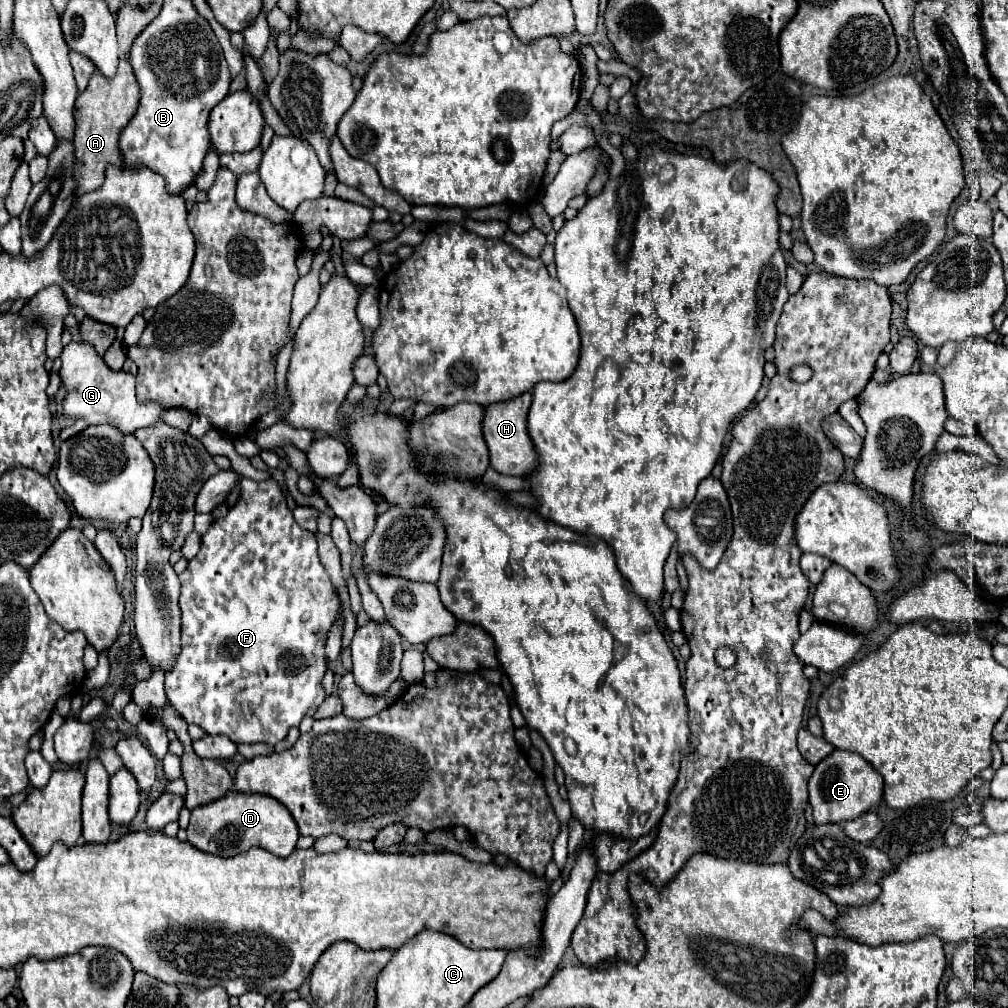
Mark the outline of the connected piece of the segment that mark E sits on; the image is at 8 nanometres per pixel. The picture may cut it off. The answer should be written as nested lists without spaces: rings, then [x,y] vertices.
[[[833,750],[815,766],[809,778],[809,804],[817,824],[841,824],[863,816],[883,800],[883,776],[859,754],[849,750]]]

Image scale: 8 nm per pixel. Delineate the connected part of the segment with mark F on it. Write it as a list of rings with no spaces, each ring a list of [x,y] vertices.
[[[241,478],[241,498],[233,508],[229,508],[227,516],[221,520],[215,520],[207,534],[201,538],[201,550],[193,560],[189,560],[189,566],[183,574],[179,574],[181,582],[181,652],[179,658],[175,658],[175,666],[167,670],[165,674],[165,694],[169,702],[175,706],[175,710],[189,722],[189,724],[199,724],[207,734],[225,734],[229,736],[235,744],[255,744],[255,742],[267,742],[275,746],[281,742],[289,728],[299,726],[299,722],[305,716],[313,716],[315,710],[321,706],[325,700],[325,690],[323,690],[323,674],[327,670],[327,658],[325,658],[325,640],[327,632],[333,624],[333,618],[339,610],[337,596],[333,592],[333,584],[323,570],[319,556],[317,556],[317,540],[315,534],[299,528],[299,524],[293,520],[291,510],[287,508],[285,494],[277,486],[275,480],[263,480],[255,482],[249,478]]]

